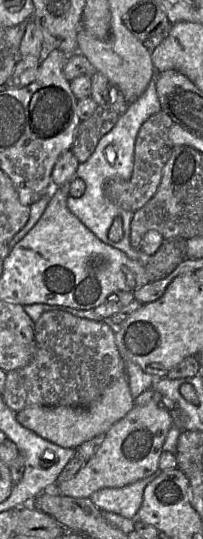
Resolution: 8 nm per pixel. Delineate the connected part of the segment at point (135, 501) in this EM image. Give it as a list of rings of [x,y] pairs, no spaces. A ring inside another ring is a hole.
[[[159,468],[150,476],[119,488],[102,488],[90,496],[92,503],[101,511],[113,512],[125,518],[137,519],[146,486],[161,471]]]

